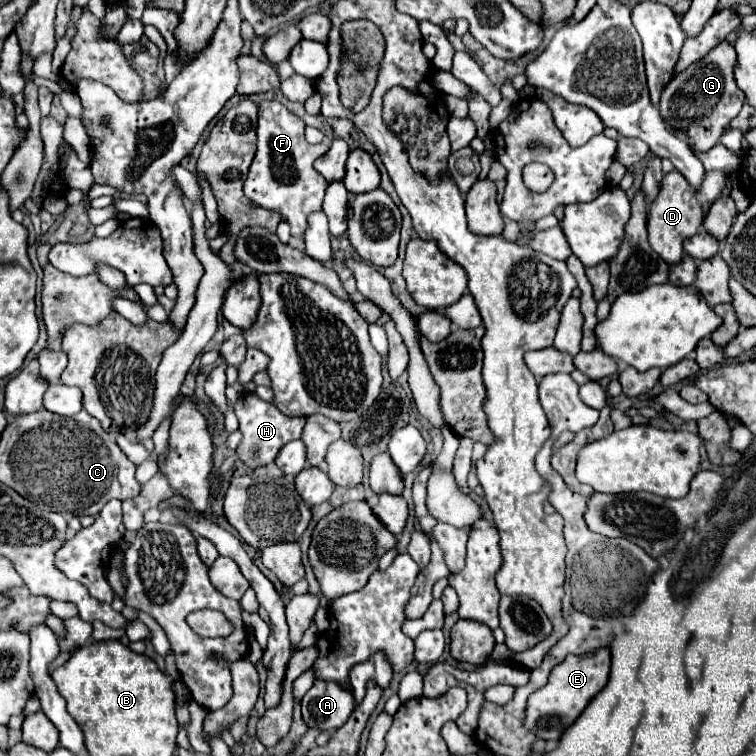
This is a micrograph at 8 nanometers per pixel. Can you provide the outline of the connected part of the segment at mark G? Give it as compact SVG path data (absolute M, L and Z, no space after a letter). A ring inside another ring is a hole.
M721 41L701 61L677 73L661 95L659 111L663 121L673 131L683 131L689 137L689 147L693 153L705 153L711 147L715 147L725 127L737 117L737 113L743 107L745 95L733 79L735 63L737 63L735 49L731 47L731 43Z

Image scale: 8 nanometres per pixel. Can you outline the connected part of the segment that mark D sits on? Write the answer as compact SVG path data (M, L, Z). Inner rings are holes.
M671 171L663 177L659 195L649 207L647 213L647 233L649 233L649 243L657 255L661 255L669 265L679 263L683 257L683 241L687 237L693 237L701 223L703 223L703 211L701 205L695 197L695 189L687 183L687 179L679 171Z

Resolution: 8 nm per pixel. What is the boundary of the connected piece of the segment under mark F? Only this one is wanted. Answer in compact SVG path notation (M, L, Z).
M263 101L259 105L259 125L257 125L257 155L251 163L249 175L243 183L245 195L261 205L283 215L291 225L293 237L303 237L307 227L307 215L321 211L323 195L327 189L325 179L313 169L313 161L325 155L331 147L331 141L311 145L305 141L305 123L287 111L279 101Z

